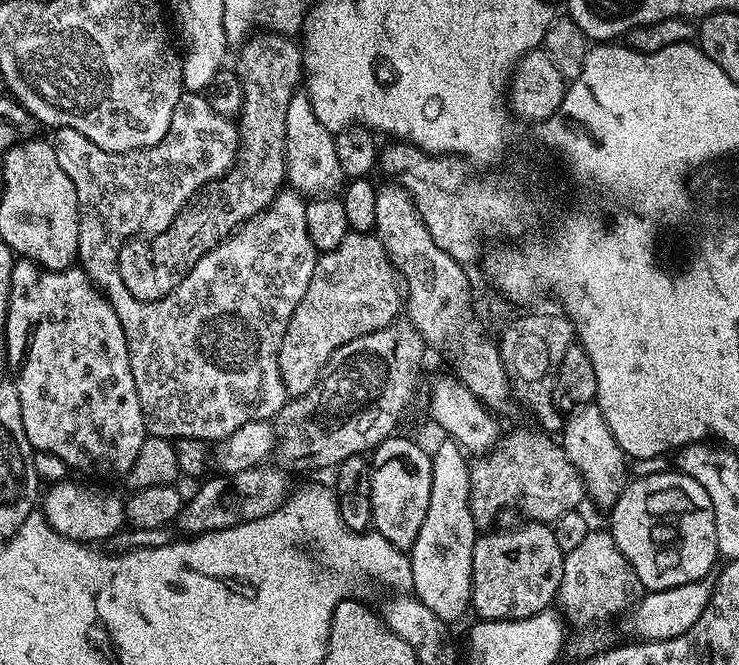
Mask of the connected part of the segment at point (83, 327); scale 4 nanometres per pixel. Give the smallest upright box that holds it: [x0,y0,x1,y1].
[2,259,146,478]

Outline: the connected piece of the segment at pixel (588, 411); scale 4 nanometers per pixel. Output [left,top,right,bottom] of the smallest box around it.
[562,403,626,510]

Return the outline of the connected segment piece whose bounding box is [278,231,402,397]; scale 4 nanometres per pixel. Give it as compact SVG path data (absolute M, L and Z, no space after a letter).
M349 231L348 236L342 238L338 246L334 246L334 250L319 253L314 274L310 274L310 286L306 286L306 294L302 294L302 302L298 302L290 318L290 326L286 326L282 350L278 350L278 370L289 397L306 394L316 385L334 350L338 350L346 342L354 342L354 338L362 338L362 334L388 327L401 312L401 278L375 234Z

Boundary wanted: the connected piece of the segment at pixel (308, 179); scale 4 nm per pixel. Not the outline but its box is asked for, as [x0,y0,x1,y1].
[284,90,346,198]

